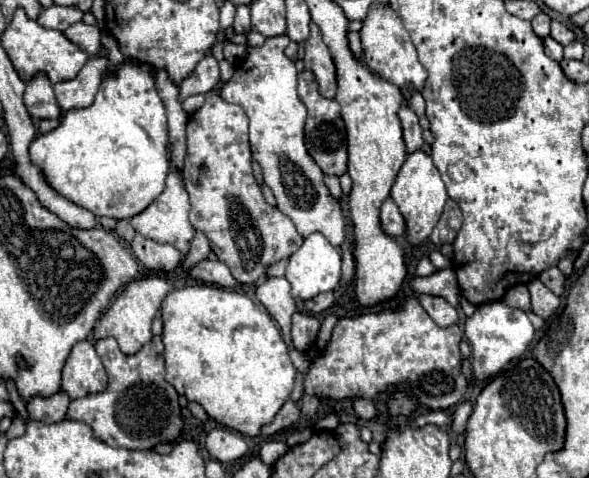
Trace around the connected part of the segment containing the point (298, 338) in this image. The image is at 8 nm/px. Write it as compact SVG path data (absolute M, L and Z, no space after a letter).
M296 312L292 318L292 342L296 350L310 350L316 342L320 330L320 320L314 316L306 316Z

